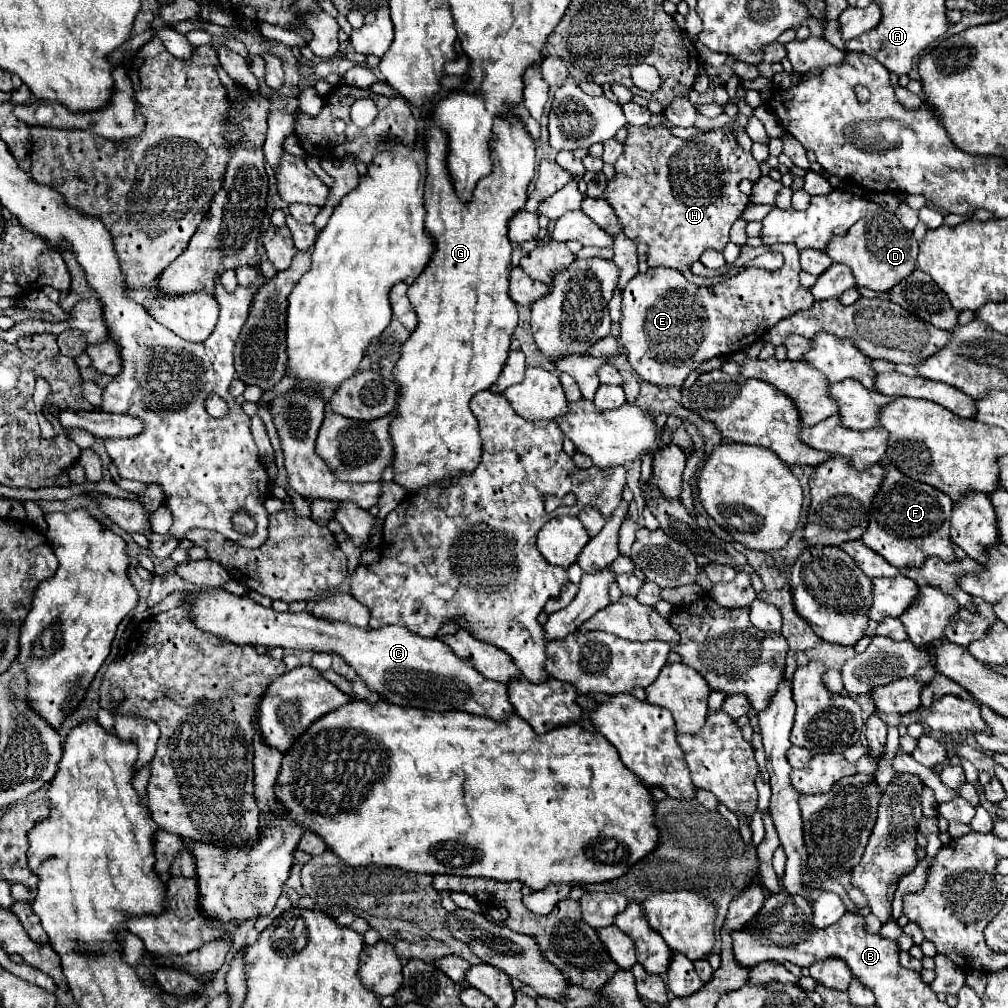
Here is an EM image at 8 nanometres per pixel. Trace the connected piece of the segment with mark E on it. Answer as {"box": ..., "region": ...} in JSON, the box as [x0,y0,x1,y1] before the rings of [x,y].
{"box":[620,243,814,388],"region":[[[777,243],[771,246],[784,256],[782,270],[762,270],[746,268],[740,274],[726,278],[714,286],[694,286],[680,270],[670,268],[648,268],[644,274],[636,274],[628,286],[622,290],[622,320],[620,320],[620,344],[626,350],[628,362],[636,374],[656,386],[676,386],[680,388],[690,372],[694,372],[702,362],[716,356],[730,356],[746,350],[758,342],[766,330],[778,324],[782,318],[792,316],[798,310],[806,310],[814,304],[812,294],[798,282],[800,272],[800,252],[791,243]]]}

